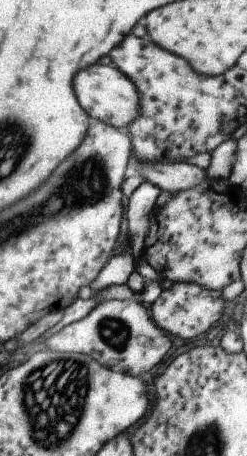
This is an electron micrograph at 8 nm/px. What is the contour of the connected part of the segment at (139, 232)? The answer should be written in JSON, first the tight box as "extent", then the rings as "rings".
{"extent":[126,180,161,271],"rings":[[[144,180],[128,197],[126,221],[128,221],[128,239],[132,237],[132,253],[134,255],[134,270],[137,271],[136,261],[144,247],[144,239],[148,235],[148,215],[154,210],[156,199],[161,189],[148,180]]]}

